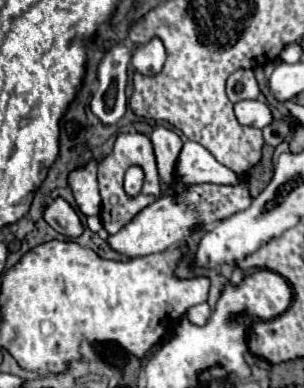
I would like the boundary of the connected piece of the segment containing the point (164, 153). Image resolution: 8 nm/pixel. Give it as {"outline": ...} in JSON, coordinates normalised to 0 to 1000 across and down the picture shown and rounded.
{"outline":[[[510,325],[497,340],[497,366],[510,381],[510,407],[523,428],[523,454],[530,454],[530,479],[549,500],[569,500],[595,479],[563,479],[569,469],[569,428],[589,402],[589,387],[602,376],[602,361],[556,330],[543,325]]]}

